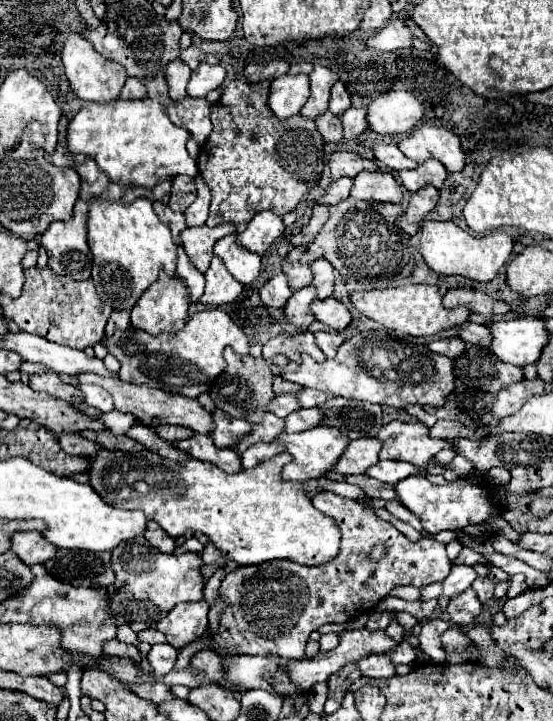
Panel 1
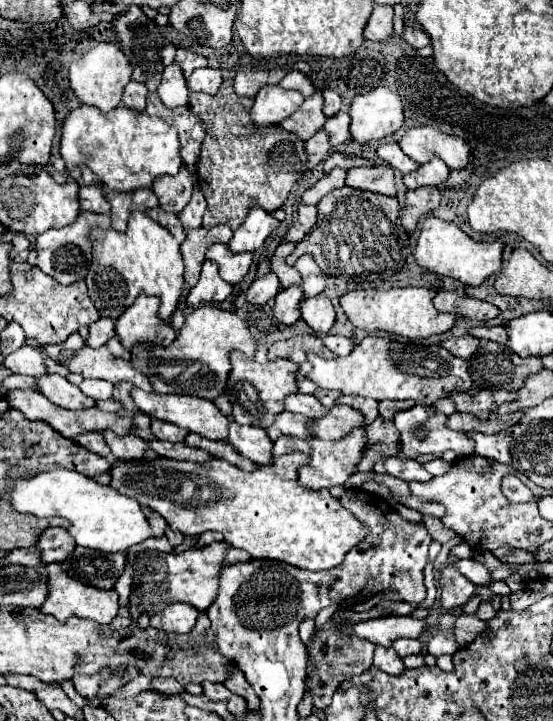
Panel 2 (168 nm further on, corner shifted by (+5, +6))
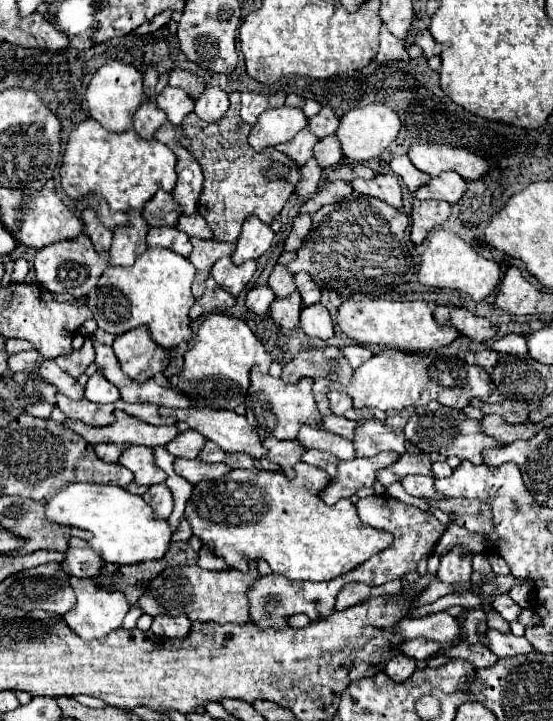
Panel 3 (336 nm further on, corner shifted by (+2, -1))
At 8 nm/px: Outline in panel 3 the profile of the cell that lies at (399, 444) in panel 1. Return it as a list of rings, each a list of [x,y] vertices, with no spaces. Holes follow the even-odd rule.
[[[432,401],[424,407],[416,407],[416,413],[408,419],[404,433],[412,445],[416,445],[424,453],[440,453],[444,457],[458,457],[458,459],[468,459],[472,463],[482,463],[482,449],[498,445],[492,437],[486,437],[480,433],[480,425],[476,419],[468,419],[462,411],[450,409],[440,405],[438,401]]]

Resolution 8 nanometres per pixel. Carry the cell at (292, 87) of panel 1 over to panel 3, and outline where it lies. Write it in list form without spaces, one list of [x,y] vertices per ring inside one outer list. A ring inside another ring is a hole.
[[[282,105],[268,109],[258,117],[254,129],[248,135],[248,143],[256,151],[274,147],[278,143],[290,141],[300,129],[306,127],[306,123],[306,115],[298,107]]]

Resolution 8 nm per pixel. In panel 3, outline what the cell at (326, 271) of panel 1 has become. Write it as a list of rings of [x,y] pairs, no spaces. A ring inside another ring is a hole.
[[[300,271],[294,279],[296,279],[296,287],[298,287],[300,295],[302,295],[302,303],[304,305],[312,305],[312,303],[320,301],[320,297],[322,297],[320,289],[318,289],[318,285],[312,281],[312,277],[306,271]]]

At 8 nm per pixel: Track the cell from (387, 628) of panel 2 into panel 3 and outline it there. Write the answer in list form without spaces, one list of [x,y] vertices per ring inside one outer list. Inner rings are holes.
[[[446,611],[420,617],[420,619],[402,619],[402,623],[394,625],[392,629],[396,635],[400,635],[406,641],[424,637],[430,641],[440,641],[442,645],[448,645],[450,641],[458,639],[458,633],[460,633],[458,621],[450,617]]]

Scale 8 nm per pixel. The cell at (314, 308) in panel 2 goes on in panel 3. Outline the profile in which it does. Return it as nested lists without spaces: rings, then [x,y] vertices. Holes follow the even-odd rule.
[[[320,303],[302,309],[302,313],[300,313],[300,329],[308,337],[318,337],[318,339],[330,339],[334,335],[334,323],[330,319],[330,313]]]

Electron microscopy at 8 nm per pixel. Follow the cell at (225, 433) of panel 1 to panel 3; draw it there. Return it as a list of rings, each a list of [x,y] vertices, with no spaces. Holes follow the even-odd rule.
[[[268,437],[262,441],[262,445],[268,449],[266,459],[280,465],[280,471],[292,479],[294,477],[294,465],[300,461],[304,447],[296,441],[280,441],[276,437]]]

